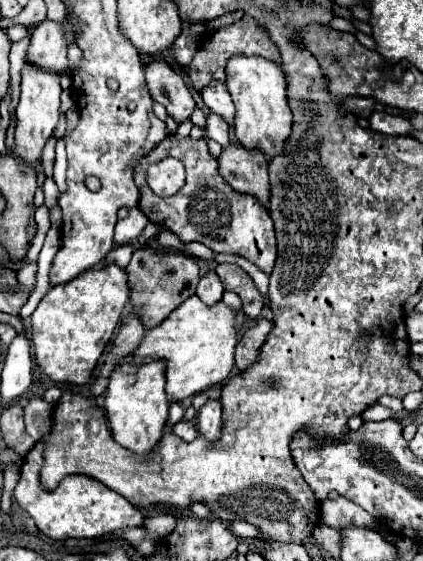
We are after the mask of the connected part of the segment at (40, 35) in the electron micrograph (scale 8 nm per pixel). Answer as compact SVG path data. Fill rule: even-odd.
M67 17L65 29L61 29L53 21L43 21L35 27L29 49L25 55L25 63L35 65L47 73L67 73L67 43L75 41L73 37L73 21Z

